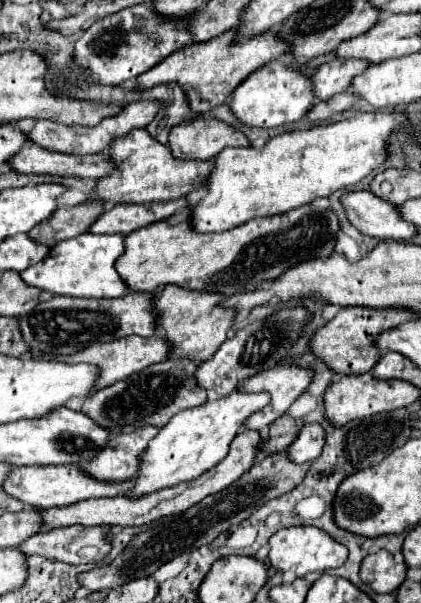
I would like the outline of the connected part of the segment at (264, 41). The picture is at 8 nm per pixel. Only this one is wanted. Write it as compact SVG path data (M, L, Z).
M230 30L224 36L212 38L206 44L190 44L170 54L160 64L150 68L146 74L140 74L136 78L136 88L146 90L146 88L174 82L186 92L190 110L196 114L204 114L224 104L226 98L230 98L230 90L234 90L234 86L242 78L246 78L250 70L256 70L258 66L264 66L266 62L272 62L282 54L286 54L286 46L282 46L282 42L278 42L278 38L274 38L274 34L270 32L262 36L254 36L246 42L234 44L234 30Z

